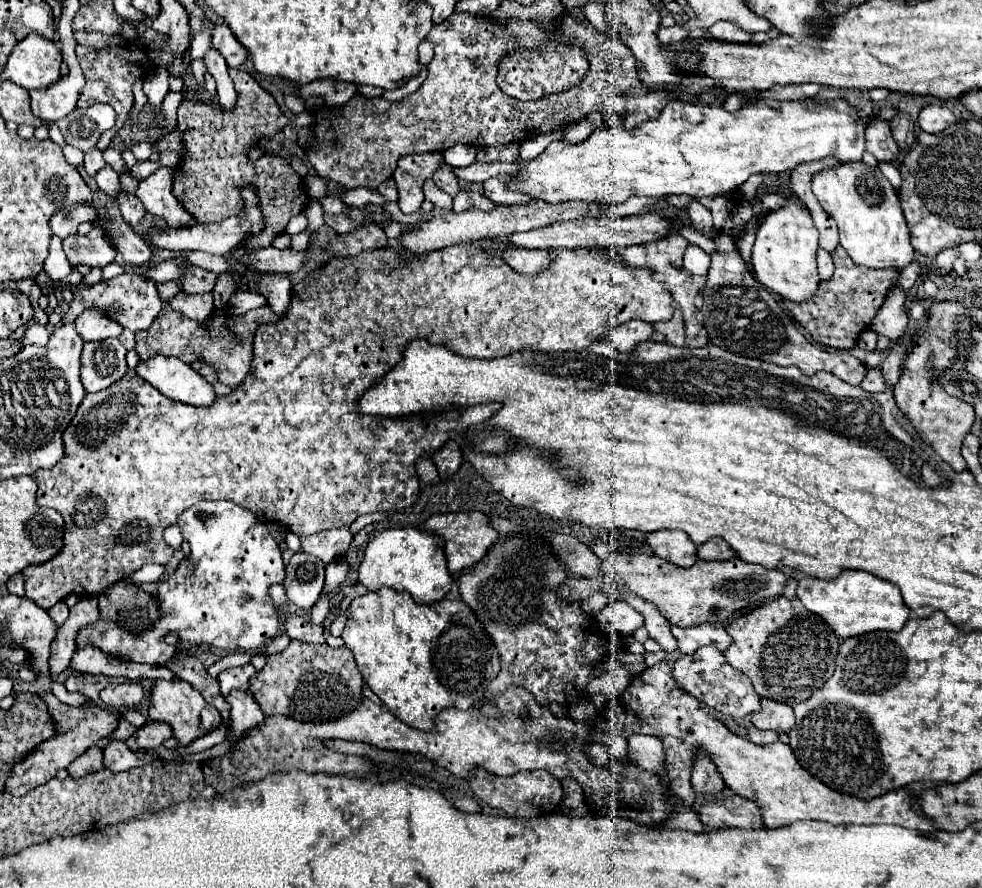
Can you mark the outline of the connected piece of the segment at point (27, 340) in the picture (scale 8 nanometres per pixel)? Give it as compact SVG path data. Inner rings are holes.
M30 325L24 335L24 345L46 345L50 341L50 333L44 325Z

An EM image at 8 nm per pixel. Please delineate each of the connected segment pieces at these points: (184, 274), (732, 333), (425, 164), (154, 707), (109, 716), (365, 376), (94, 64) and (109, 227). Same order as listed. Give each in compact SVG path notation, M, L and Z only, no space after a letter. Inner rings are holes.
M166 259L158 263L156 267L148 269L144 275L158 279L158 281L180 281L184 295L196 295L196 293L210 293L216 285L216 273L200 269L192 265L188 259Z
M720 233L714 237L714 243L716 251L712 253L712 265L706 275L706 285L700 293L700 313L712 345L750 359L760 359L776 365L796 365L806 375L814 375L816 371L830 371L850 385L862 383L868 367L848 351L834 353L806 341L790 315L774 299L774 295L766 287L760 287L760 283L742 263L736 239L732 235Z
M422 153L422 155L406 155L398 161L394 171L394 181L398 187L398 207L402 213L410 215L420 211L424 203L422 183L432 177L440 167L444 167L442 153Z
M158 679L156 687L152 689L150 703L152 703L150 705L150 719L160 721L160 723L168 723L174 729L174 737L178 739L180 745L188 745L220 725L218 721L212 721L212 725L208 725L208 727L204 725L204 721L202 721L204 711L208 709L212 713L212 719L216 719L216 711L204 701L204 697L190 683L186 683L182 679L172 679L172 681Z
M42 693L40 697L46 701L52 717L56 717L56 735L52 739L44 741L36 749L36 753L32 753L28 759L14 765L14 771L12 771L10 779L6 781L6 791L12 795L24 795L30 787L38 787L38 785L46 783L48 779L56 777L60 767L66 769L74 759L84 755L84 751L88 747L92 747L98 741L112 735L114 729L118 727L118 721L120 721L120 717L116 713L100 709L94 703L90 703L88 707L70 707L70 705L60 703L52 693Z
M470 243L470 245L454 245L454 247L446 247L446 249L430 251L430 253L426 253L426 255L412 255L412 257L416 257L416 259L410 259L410 261L408 261L408 259L404 259L404 257L400 255L400 251L394 251L394 249L386 247L386 249L376 249L376 251L360 253L360 255L356 255L356 257L334 257L334 259L330 259L326 265L322 265L322 267L314 269L312 273L308 273L300 283L296 283L296 285L292 287L292 303L290 303L286 315L282 317L282 321L278 321L278 323L264 323L264 325L260 325L260 327L256 329L252 369L250 369L248 377L244 379L244 383L242 383L232 395L228 395L228 397L218 397L216 403L214 403L212 407L208 407L208 409L198 409L198 407L192 407L192 405L184 405L184 403L172 401L172 399L164 397L158 389L154 389L148 381L144 381L142 377L138 377L136 373L126 373L120 381L112 383L108 389L102 389L102 391L98 391L98 393L86 393L84 401L80 403L80 407L78 407L78 411L76 411L76 415L74 415L74 419L70 421L68 429L66 429L64 435L62 435L62 441L64 441L64 457L56 463L56 467L52 467L52 469L42 469L42 471L36 471L36 473L34 473L34 481L38 483L36 503L38 503L40 507L52 507L52 509L56 509L56 511L64 517L64 527L66 527L66 529L64 529L64 547L58 551L58 555L54 555L54 557L52 557L50 561L46 561L46 563L30 565L30 567L26 567L26 569L22 571L22 575L24 575L24 585L26 585L26 597L32 599L34 603L38 603L38 605L44 607L44 609L50 609L54 603L62 601L62 599L68 597L70 593L74 593L74 595L100 595L100 593L104 593L110 585L114 585L116 581L120 581L124 575L138 571L144 563L160 563L160 565L166 565L166 563L172 559L174 549L162 539L162 531L164 531L168 525L176 523L176 519L178 519L178 515L180 515L182 511L186 511L188 507L192 507L196 501L202 501L202 499L230 499L230 501L240 503L240 505L248 507L250 511L254 511L258 519L264 519L264 521L278 521L278 523L282 523L288 531L292 531L292 533L296 533L296 535L300 535L300 537L308 537L308 535L314 535L314 533L320 533L320 531L326 531L326 529L334 529L334 527L352 525L352 523L356 521L356 517L366 515L366 513L378 513L378 511L400 511L400 509L410 507L410 505L418 499L418 493L420 493L420 479L418 479L418 473L416 473L416 459L422 457L422 455L432 455L432 453L438 451L448 439L454 439L458 433L462 433L462 431L468 429L470 425L476 425L476 423L482 423L482 421L490 419L490 417L500 409L500 405L502 405L502 403L486 403L486 405L474 405L474 407L462 407L462 409L458 409L458 407L450 407L450 409L440 411L440 413L436 413L436 415L434 415L434 413L430 413L430 415L428 415L428 413L412 413L412 415L408 415L408 417L400 417L400 419L390 419L390 417L380 417L380 415L374 417L374 415L364 415L364 413L360 413L360 405L358 405L358 401L362 399L362 395L364 395L368 389L372 389L374 383L382 381L384 375L386 375L388 371L392 371L392 367L396 367L396 363L402 361L402 357L404 357L404 349L406 349L408 343L414 341L414 339L426 339L428 343L434 343L434 345L440 343L440 345L444 345L446 349L450 349L452 353L462 355L462 357L474 357L474 359L496 359L496 357L504 357L504 355L510 355L510 353L516 353L516 351L550 351L550 353L582 351L582 349L590 347L594 341L606 339L606 337L614 331L614 327L618 327L618 325L622 325L622 323L626 323L626 321L640 319L640 321L646 321L646 323L656 323L656 321L668 321L668 319L672 317L672 295L670 295L668 289L664 289L664 285L658 285L656 279L652 279L652 271L648 271L648 269L634 269L634 267L628 267L628 265L622 263L622 259L620 259L614 251L610 251L610 249L592 249L592 251L558 251L558 253L552 253L552 259L554 259L552 267L550 267L548 271L542 271L540 275L534 275L534 277L516 275L516 271L512 271L512 269L508 267L508 263L502 261L500 255L486 253L478 243ZM122 395L130 395L130 399L134 399L134 401L132 401L132 403L124 403L122 399L128 399L128 397L122 397ZM126 407L136 407L136 411L134 411L132 415L126 417Z
M124 41L122 45L110 45L110 47L104 47L104 49L92 49L92 47L86 47L86 45L78 45L76 47L76 55L80 59L80 67L86 75L86 85L84 89L80 91L80 99L78 99L78 107L80 109L86 109L94 103L110 103L116 111L116 125L108 131L104 131L98 139L98 149L104 151L112 137L118 133L118 129L124 127L124 121L132 109L132 85L138 81L138 79L144 79L146 73L154 73L154 63L152 59L148 59L148 49L138 45L138 43L128 43Z
M118 203L106 205L106 215L110 223L104 223L102 227L108 231L108 237L112 239L114 247L120 251L122 259L134 267L146 267L152 257L152 249L140 235L132 231L128 223L124 223L118 211Z

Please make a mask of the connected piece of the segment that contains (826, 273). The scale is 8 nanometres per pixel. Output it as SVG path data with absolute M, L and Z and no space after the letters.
M818 249L818 273L822 279L830 279L834 273L834 261L826 249Z

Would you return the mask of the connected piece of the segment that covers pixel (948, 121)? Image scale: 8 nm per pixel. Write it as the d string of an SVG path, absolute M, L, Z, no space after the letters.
M928 105L918 115L918 125L926 133L940 133L954 123L954 113L942 105Z

